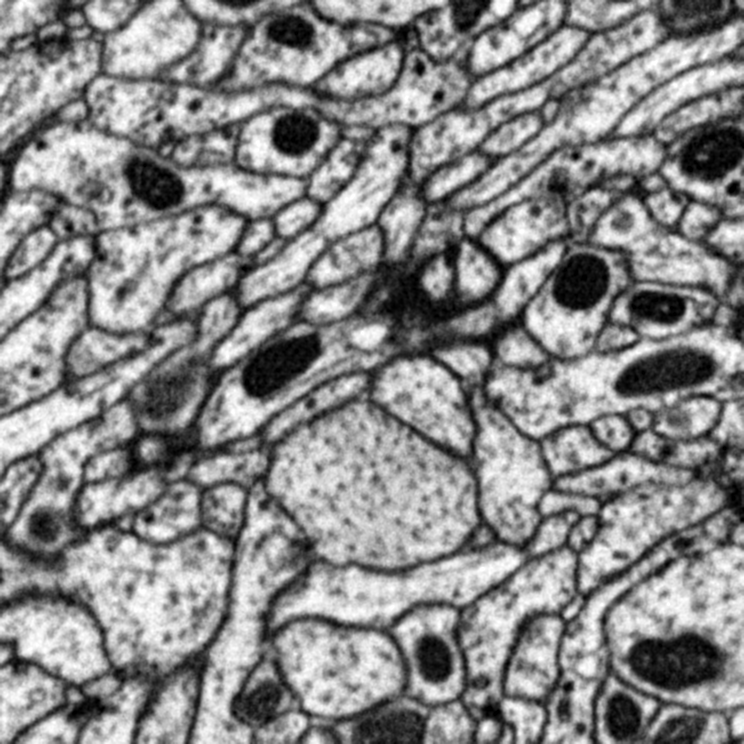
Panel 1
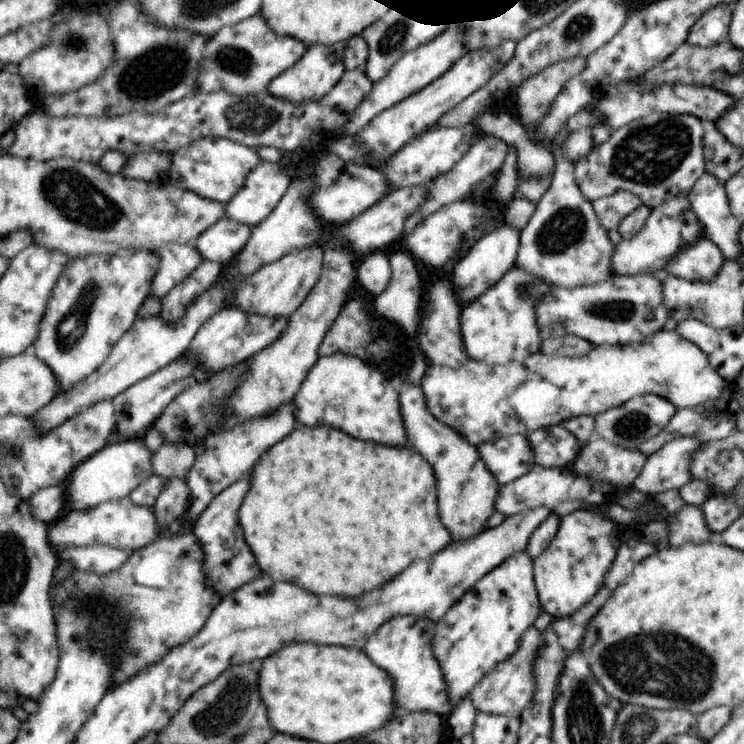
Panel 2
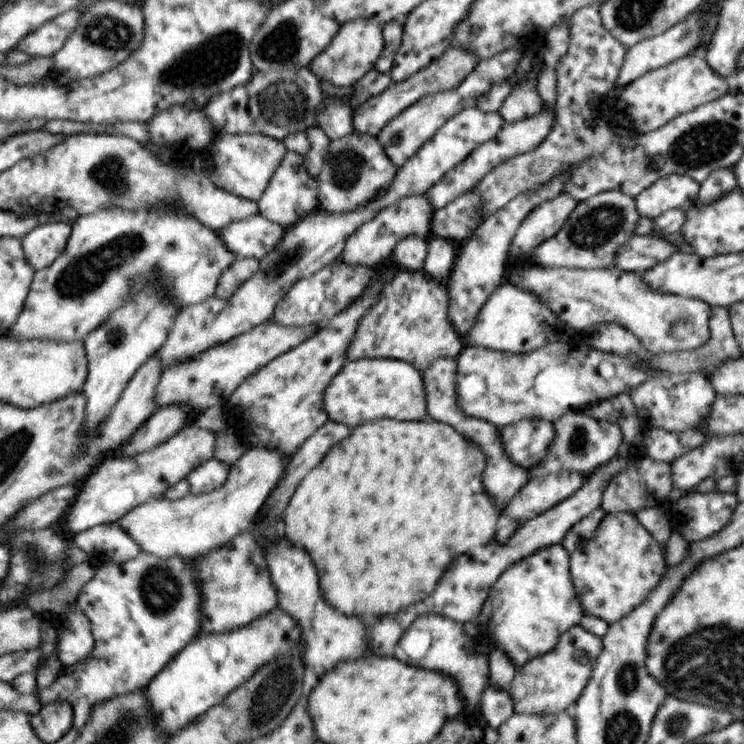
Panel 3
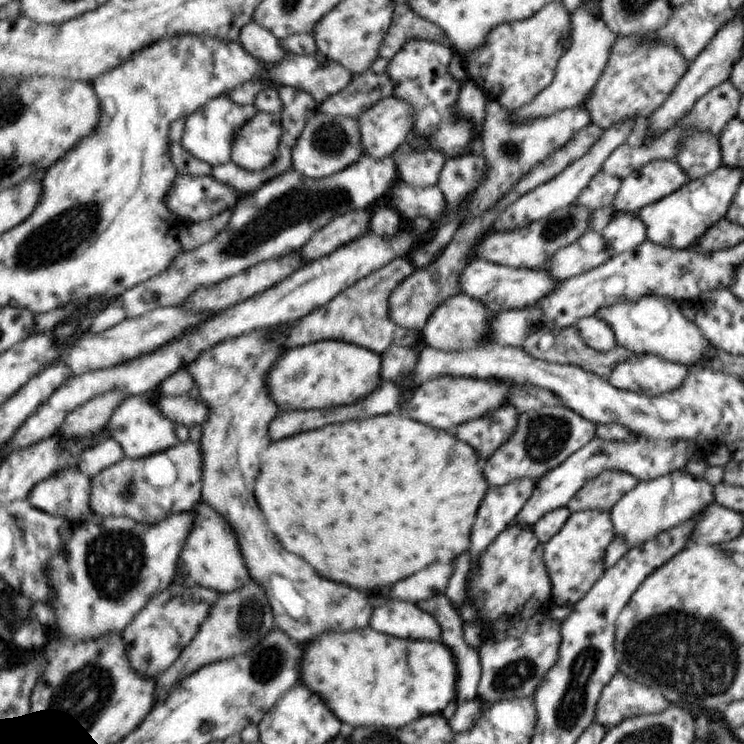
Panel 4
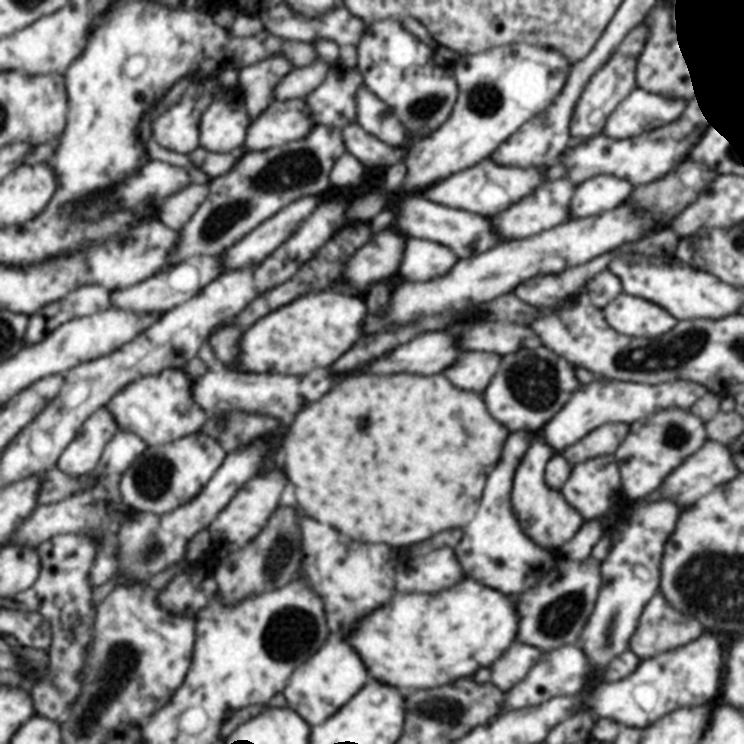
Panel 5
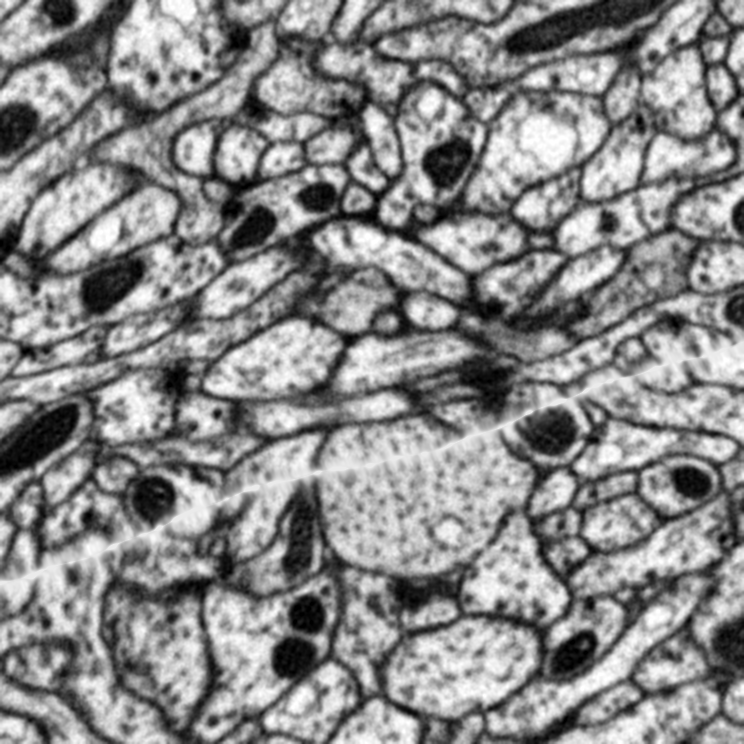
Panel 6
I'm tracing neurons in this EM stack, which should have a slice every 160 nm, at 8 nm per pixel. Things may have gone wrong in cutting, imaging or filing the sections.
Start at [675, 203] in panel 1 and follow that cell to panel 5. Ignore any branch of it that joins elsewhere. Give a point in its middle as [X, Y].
[641, 112]

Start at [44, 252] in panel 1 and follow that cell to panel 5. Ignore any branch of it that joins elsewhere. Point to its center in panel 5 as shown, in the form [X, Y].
[27, 193]

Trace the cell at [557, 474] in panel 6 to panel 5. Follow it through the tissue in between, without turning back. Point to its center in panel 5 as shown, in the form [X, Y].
[546, 517]

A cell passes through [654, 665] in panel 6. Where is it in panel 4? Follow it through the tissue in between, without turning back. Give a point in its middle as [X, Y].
[624, 699]

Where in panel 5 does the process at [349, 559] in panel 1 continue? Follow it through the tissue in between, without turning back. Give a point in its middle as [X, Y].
[392, 460]

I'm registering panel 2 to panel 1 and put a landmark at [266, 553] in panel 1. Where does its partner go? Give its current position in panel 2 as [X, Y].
[223, 577]

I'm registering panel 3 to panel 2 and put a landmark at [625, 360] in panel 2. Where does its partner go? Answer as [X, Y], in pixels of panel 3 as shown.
[667, 350]

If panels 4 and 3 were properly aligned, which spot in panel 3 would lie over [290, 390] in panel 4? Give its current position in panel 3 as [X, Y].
[324, 408]

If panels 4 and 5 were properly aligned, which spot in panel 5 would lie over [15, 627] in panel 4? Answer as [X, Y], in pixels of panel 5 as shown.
[44, 615]

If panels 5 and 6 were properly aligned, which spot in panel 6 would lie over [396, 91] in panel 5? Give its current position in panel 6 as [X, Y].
[421, 137]

